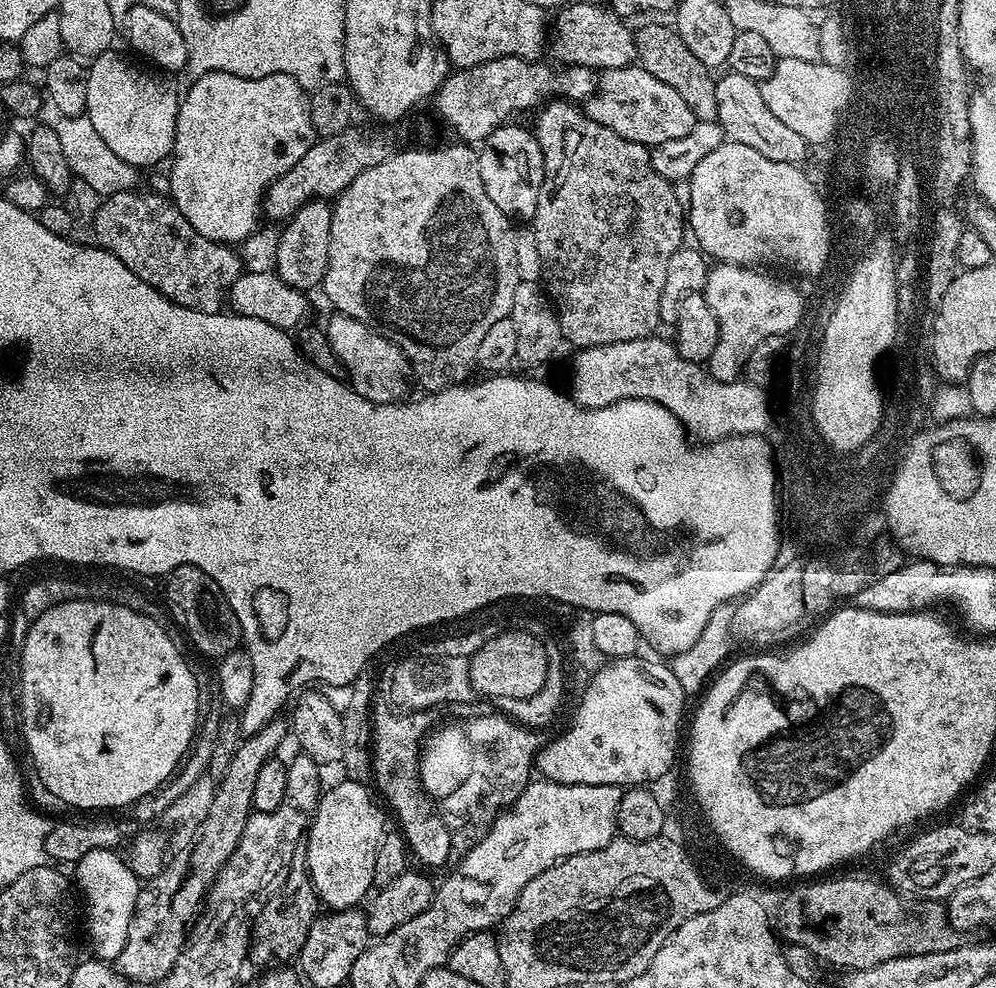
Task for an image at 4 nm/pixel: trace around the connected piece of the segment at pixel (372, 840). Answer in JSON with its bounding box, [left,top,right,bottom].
[304,783,386,910]

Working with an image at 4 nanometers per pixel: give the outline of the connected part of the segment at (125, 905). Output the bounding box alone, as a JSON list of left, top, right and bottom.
[74,848,141,962]

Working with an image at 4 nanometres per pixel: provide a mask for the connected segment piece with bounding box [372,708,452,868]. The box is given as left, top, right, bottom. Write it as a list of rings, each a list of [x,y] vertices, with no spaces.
[[[380,708],[380,712],[372,712],[372,774],[377,788],[375,791],[380,791],[384,795],[383,803],[392,807],[400,823],[399,831],[408,843],[409,853],[432,868],[440,868],[452,856],[450,830],[444,825],[440,809],[420,780],[422,745],[429,735],[427,732],[432,724],[433,713],[428,710],[408,712],[408,720],[392,720],[396,711],[395,708],[389,708],[384,712],[384,708]]]

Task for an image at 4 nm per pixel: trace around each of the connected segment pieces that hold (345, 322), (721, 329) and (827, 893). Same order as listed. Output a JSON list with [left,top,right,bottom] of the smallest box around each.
[[326,314,410,404],[703,262,804,383],[778,876,962,970]]

